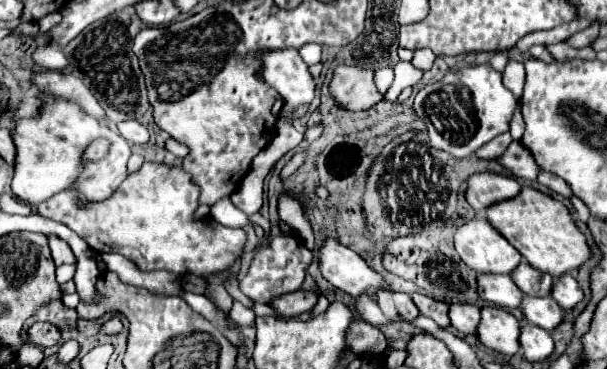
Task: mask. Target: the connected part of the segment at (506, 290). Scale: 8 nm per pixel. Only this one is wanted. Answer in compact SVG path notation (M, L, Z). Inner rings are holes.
M479 275L479 295L481 299L503 309L521 307L525 297L509 275Z

